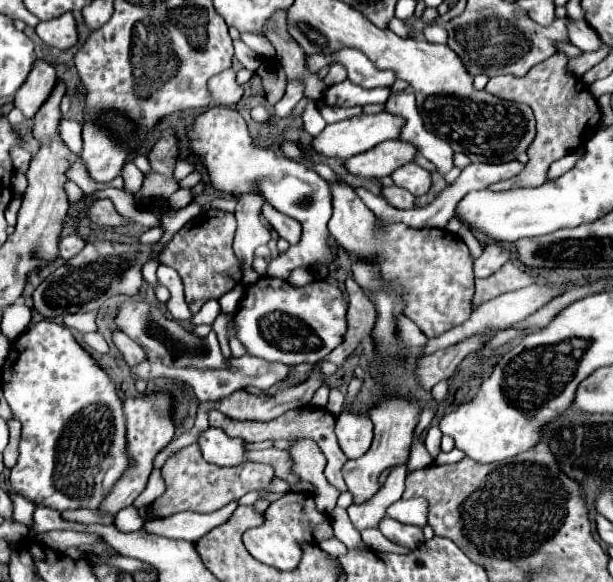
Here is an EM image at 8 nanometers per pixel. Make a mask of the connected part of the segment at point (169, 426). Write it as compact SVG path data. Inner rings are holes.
M154 393L142 397L126 397L124 401L124 415L126 415L126 451L130 457L128 471L114 483L110 493L102 499L98 513L116 515L116 511L134 503L134 499L144 491L146 481L152 473L154 457L172 441L174 437L174 423L170 417L170 395L168 393Z

